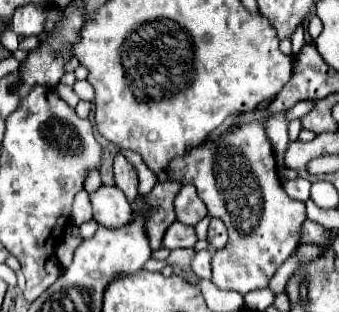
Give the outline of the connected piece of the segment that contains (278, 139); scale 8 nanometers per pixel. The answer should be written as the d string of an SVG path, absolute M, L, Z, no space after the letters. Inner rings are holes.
M283 112L267 122L267 134L271 138L271 144L273 144L273 150L275 150L275 156L277 156L278 168L285 169L283 150L289 144L289 136L287 136L287 122L283 118Z

